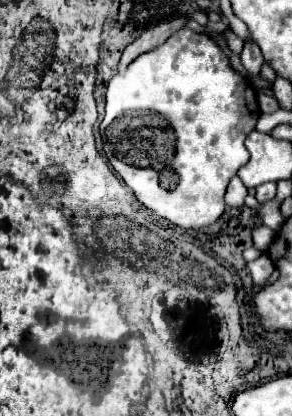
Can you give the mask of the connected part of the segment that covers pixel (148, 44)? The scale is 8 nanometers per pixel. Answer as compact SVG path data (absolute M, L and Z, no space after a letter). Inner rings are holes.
M187 16L169 20L169 22L161 22L161 24L153 26L153 28L149 28L149 30L145 30L137 40L133 40L125 48L125 52L123 52L121 60L119 60L119 70L125 70L137 56L141 56L141 54L145 54L145 52L161 46L173 32L181 30L185 26L185 22L187 22Z

